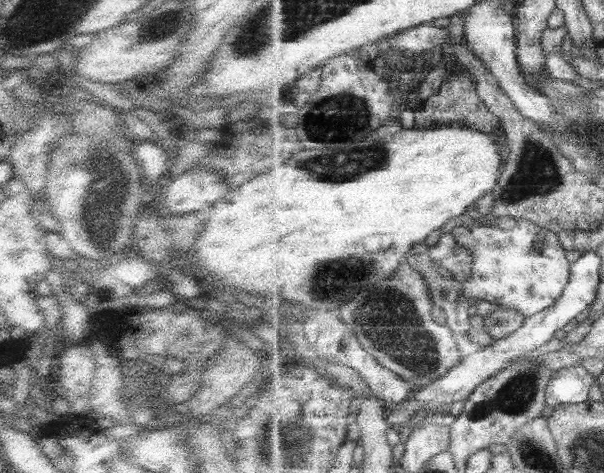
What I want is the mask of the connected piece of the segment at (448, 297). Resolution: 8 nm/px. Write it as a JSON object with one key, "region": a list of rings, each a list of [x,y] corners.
{"region":[[[428,250],[408,256],[408,262],[424,274],[425,281],[428,282],[430,300],[438,308],[447,310],[447,326],[452,328],[459,339],[466,339],[466,332],[472,329],[472,324],[468,314],[471,305],[464,295],[463,282],[456,279],[447,268],[433,262]]]}

